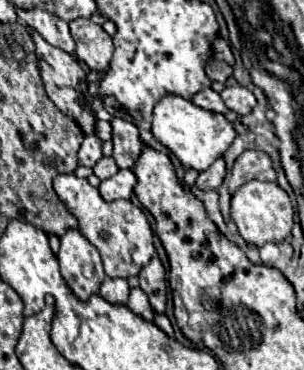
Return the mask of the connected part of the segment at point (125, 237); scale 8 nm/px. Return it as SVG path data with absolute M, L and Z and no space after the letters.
M58 175L54 179L54 191L58 197L66 203L66 207L76 215L80 231L86 235L86 239L100 251L104 271L108 277L130 277L138 275L140 269L150 261L154 255L154 233L150 229L150 223L142 209L134 205L132 201L104 201L86 179L80 179L76 175Z

